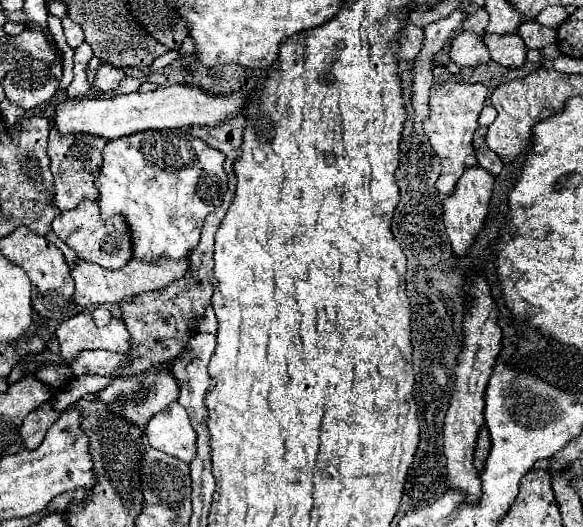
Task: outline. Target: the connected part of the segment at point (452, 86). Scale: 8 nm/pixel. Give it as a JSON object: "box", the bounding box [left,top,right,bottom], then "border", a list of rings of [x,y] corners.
{"box":[425,66,487,196],"border":[[[441,66],[435,68],[435,78],[437,78],[437,82],[433,86],[431,100],[429,100],[431,116],[425,122],[425,132],[429,136],[429,142],[431,142],[433,150],[437,152],[437,156],[441,160],[441,166],[443,166],[441,176],[439,176],[435,186],[437,186],[441,196],[449,196],[449,194],[453,194],[455,184],[461,178],[461,174],[467,168],[477,164],[471,140],[473,140],[475,130],[479,128],[477,118],[479,118],[479,114],[485,106],[487,88],[483,84],[467,84],[465,86],[457,80],[457,76],[447,74],[445,68],[441,68]]]}

